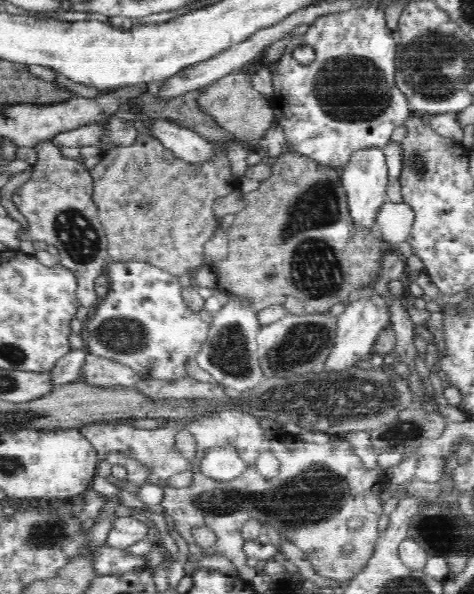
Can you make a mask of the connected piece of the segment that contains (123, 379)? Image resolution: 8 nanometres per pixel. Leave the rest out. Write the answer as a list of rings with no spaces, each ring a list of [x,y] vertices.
[[[87,354],[85,363],[80,371],[80,380],[93,387],[134,387],[141,380],[134,369],[121,365],[118,361],[111,361],[106,357]]]

